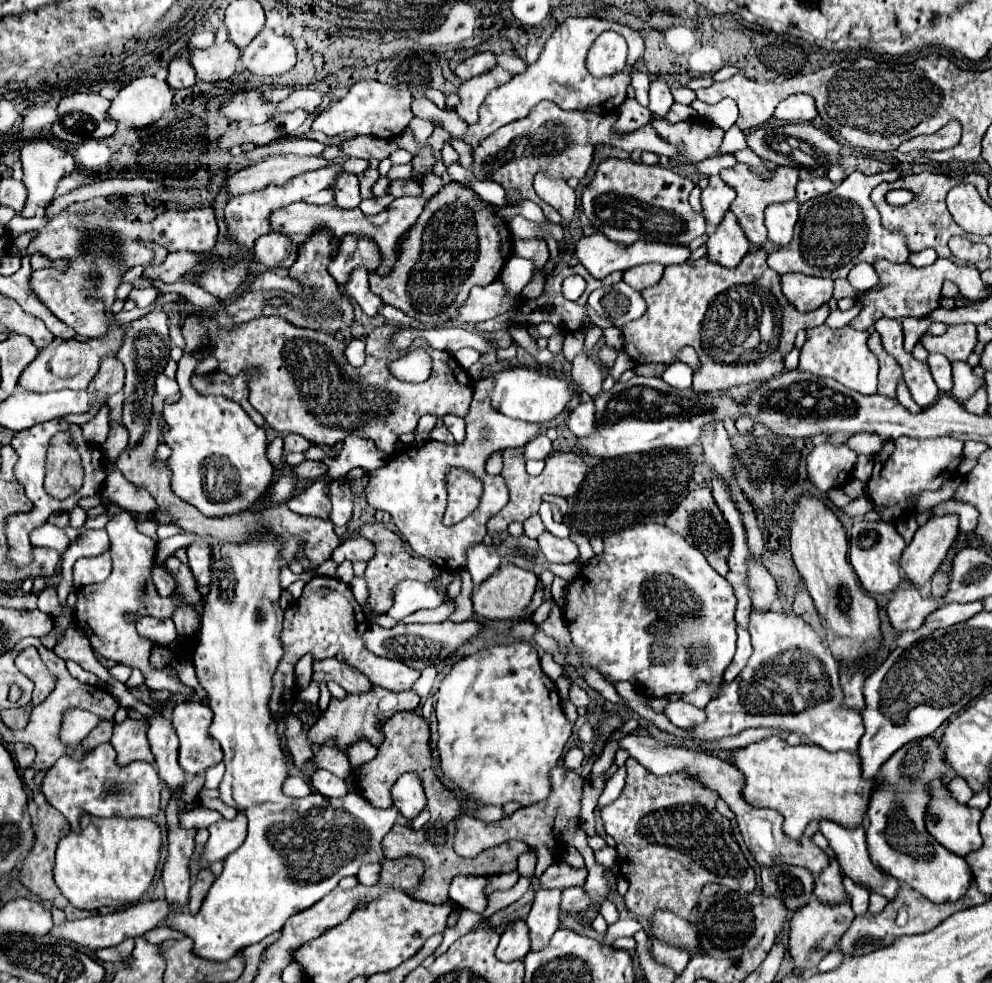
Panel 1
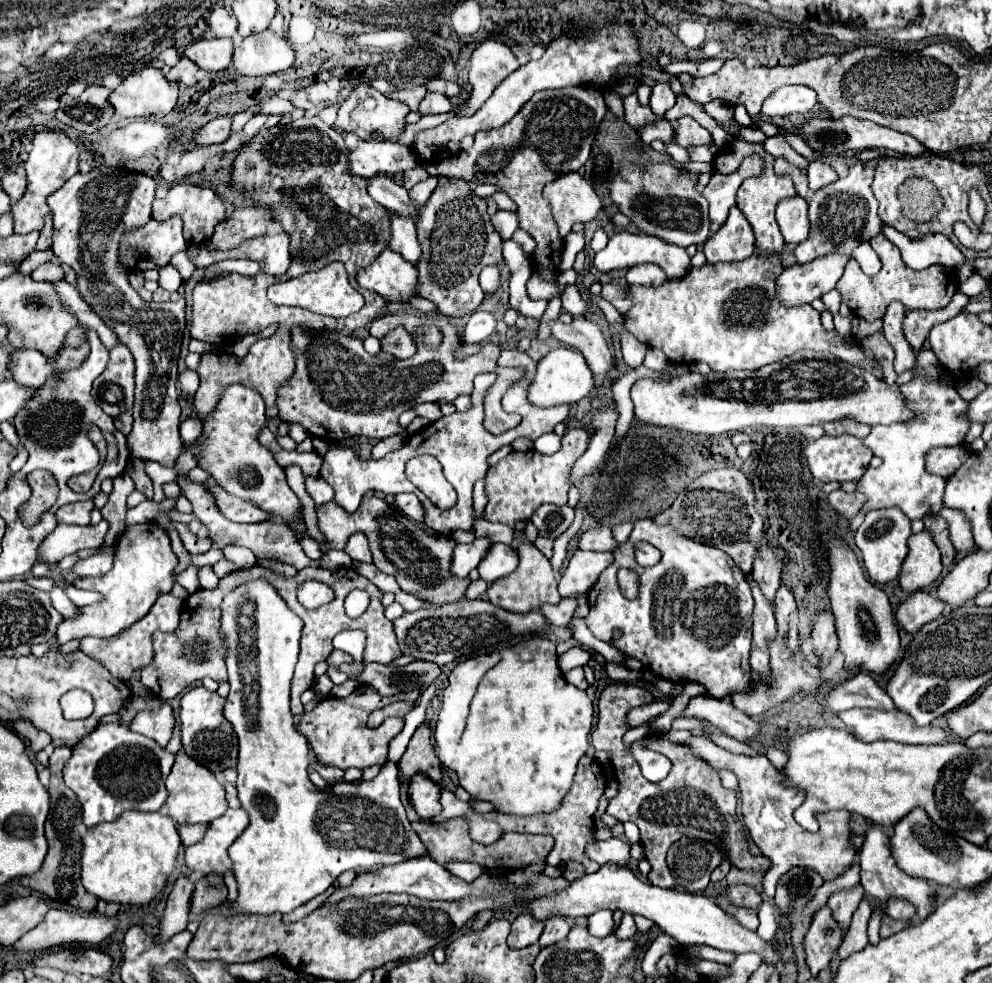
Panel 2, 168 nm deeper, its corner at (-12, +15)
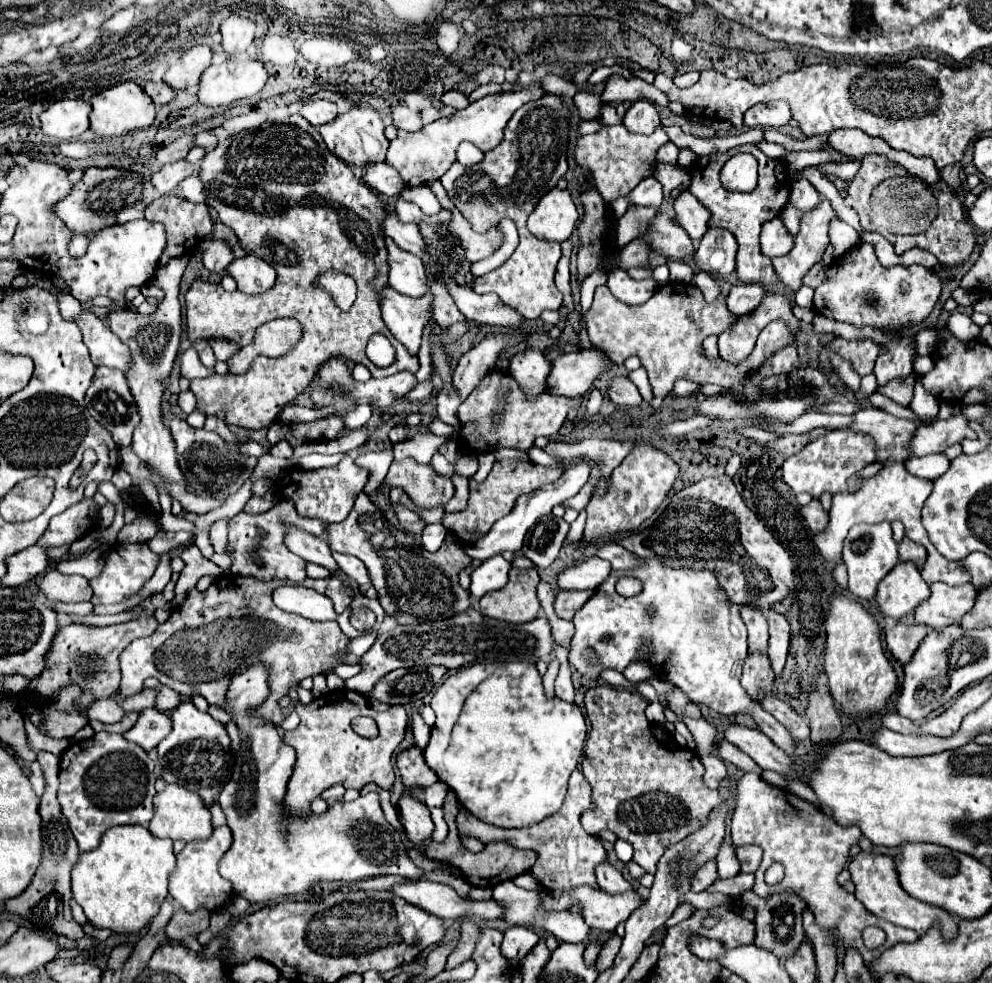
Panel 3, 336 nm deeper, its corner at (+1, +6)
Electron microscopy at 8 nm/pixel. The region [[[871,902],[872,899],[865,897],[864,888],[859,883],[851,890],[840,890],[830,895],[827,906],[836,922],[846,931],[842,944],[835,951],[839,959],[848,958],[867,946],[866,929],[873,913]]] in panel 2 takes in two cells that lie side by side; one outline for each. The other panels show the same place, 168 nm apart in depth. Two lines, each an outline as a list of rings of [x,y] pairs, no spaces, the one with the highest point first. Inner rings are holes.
[[[859,883],[851,890],[840,890],[830,895],[827,906],[829,906],[836,922],[841,924],[844,931],[847,931],[850,927],[853,914],[858,909],[863,897],[865,897],[865,891]]]
[[[863,897],[858,909],[853,914],[850,927],[846,931],[846,935],[842,944],[835,951],[835,955],[839,959],[845,959],[850,957],[850,955],[864,949],[869,940],[867,936],[866,929],[868,927],[868,920],[870,920],[873,908],[870,905],[872,899],[869,897]]]

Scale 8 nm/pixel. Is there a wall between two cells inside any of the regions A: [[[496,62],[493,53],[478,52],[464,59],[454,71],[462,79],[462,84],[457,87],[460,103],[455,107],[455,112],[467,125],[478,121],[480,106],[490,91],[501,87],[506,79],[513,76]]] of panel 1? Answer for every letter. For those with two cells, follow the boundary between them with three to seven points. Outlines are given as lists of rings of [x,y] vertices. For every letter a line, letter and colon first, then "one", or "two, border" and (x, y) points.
A: two, border (496, 64), (484, 73), (462, 82)

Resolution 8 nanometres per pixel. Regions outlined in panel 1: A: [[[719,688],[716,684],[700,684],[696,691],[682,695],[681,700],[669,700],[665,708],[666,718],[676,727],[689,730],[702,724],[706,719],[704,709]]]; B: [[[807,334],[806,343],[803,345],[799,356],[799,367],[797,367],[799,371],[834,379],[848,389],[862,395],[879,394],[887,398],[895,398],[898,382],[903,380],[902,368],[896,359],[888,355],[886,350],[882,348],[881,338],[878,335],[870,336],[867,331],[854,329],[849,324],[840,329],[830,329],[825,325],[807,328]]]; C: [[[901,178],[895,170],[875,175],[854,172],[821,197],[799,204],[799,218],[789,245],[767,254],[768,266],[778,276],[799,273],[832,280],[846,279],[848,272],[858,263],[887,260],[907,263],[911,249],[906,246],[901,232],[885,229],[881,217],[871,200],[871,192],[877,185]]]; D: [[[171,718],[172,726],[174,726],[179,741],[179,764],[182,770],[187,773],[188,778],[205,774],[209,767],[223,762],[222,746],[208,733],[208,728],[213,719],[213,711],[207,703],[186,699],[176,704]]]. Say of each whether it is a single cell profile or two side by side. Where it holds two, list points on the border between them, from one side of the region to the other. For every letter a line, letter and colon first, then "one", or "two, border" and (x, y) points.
A: two, border (680, 700), (692, 704), (703, 709)
B: two, border (870, 336), (866, 344), (874, 353), (877, 362), (877, 393)
C: one
D: one

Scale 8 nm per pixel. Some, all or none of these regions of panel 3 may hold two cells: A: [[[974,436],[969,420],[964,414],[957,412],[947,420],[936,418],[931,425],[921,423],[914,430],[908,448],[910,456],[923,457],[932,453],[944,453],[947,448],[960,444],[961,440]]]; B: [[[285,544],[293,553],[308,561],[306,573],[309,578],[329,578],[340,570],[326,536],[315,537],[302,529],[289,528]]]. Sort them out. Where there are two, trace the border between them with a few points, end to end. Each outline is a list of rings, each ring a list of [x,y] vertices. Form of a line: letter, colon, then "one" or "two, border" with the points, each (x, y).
A: one
B: two, border (308, 562), (315, 562), (323, 566), (331, 575)

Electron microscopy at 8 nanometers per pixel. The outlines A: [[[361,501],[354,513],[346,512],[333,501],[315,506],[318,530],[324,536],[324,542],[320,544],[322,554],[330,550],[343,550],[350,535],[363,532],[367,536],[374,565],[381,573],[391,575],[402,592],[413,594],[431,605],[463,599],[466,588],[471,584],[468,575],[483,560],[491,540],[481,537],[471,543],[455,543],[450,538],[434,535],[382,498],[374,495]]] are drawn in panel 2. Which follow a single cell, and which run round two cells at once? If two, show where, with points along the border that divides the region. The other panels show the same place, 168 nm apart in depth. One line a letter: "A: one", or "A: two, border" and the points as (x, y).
A: two, border (455, 543), (447, 573), (452, 578), (467, 577)

